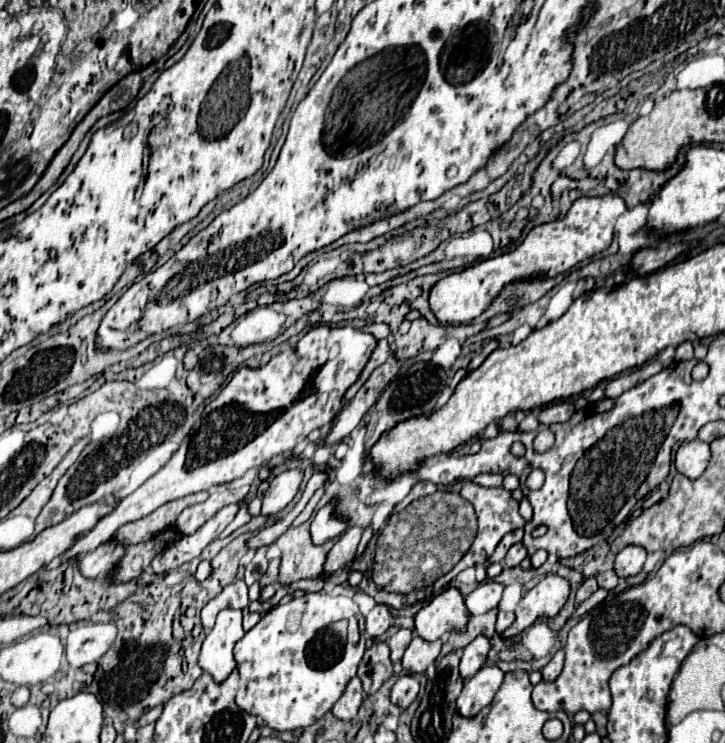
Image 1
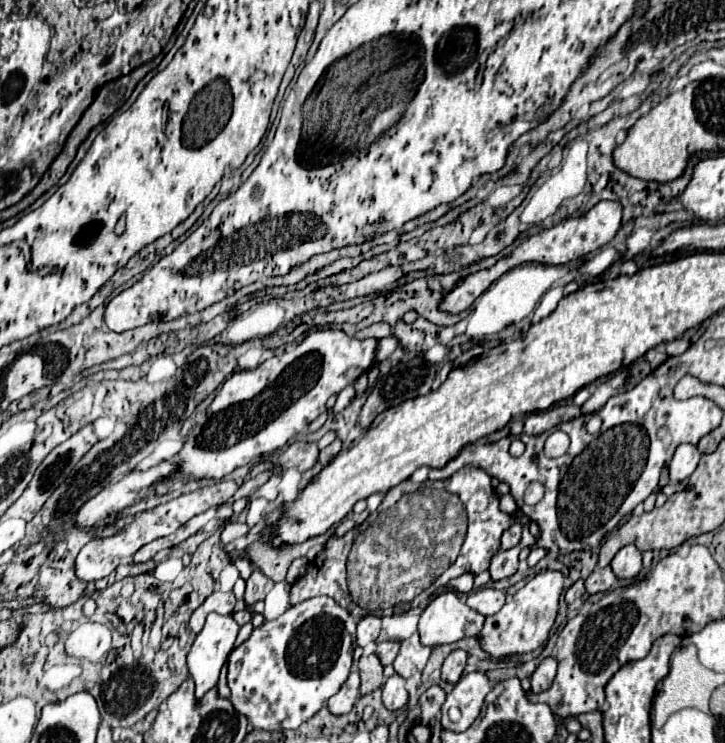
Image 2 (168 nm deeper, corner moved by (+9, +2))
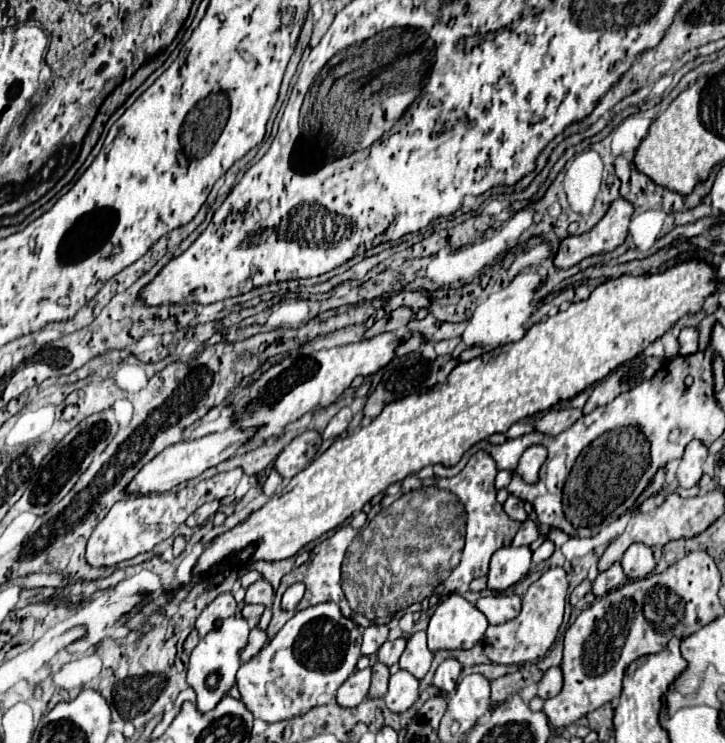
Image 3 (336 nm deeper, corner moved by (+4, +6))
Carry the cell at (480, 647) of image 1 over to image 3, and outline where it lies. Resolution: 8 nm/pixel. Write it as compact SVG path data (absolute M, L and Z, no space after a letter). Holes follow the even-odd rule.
M448 658L438 666L432 684L438 686L442 692L452 692L456 688L460 672L462 672L462 664L456 658Z

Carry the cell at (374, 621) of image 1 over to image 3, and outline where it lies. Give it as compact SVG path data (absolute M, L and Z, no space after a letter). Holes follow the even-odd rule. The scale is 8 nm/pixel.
M386 624L368 626L364 630L364 636L362 636L362 654L372 656L386 642L386 636L388 636L388 626Z

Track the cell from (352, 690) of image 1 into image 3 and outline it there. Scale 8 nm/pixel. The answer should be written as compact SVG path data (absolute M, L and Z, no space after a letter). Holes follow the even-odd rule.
M370 668L356 670L340 688L336 694L336 700L342 708L354 708L368 696L370 686Z

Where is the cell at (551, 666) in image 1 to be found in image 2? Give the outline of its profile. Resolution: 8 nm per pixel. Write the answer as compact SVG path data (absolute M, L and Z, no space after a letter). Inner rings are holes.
M555 658L543 660L541 666L535 670L535 674L531 676L531 692L539 694L539 692L551 688L555 672L557 672L557 660Z

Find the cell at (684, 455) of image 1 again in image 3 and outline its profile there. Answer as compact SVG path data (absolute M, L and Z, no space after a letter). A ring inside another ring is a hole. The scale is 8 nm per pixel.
M692 440L686 446L686 452L684 452L680 466L678 466L678 472L676 472L676 478L682 488L692 488L698 484L698 480L704 474L702 466L704 466L706 458L708 458L706 446L700 440Z

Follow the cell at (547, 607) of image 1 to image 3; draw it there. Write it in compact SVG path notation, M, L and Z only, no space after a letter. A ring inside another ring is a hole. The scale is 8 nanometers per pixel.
M550 568L548 572L544 572L536 582L530 584L528 592L522 596L522 610L516 618L504 624L488 626L482 640L486 656L496 664L522 664L544 656L552 646L558 628L562 624L566 592L568 592L568 580L564 568Z

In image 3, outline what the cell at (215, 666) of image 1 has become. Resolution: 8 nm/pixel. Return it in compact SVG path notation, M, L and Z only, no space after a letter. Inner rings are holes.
M230 616L218 620L216 630L208 632L200 640L200 644L192 650L190 664L188 664L188 684L196 692L200 712L212 710L220 702L220 698L234 686L234 676L236 670L240 668L240 650L248 644L248 634L250 634L248 622L244 618Z

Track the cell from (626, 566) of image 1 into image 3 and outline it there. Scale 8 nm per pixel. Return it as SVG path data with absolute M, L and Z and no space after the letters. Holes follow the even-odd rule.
M632 544L622 558L622 568L630 580L648 576L654 566L656 562L652 558L652 548L648 548L646 544Z

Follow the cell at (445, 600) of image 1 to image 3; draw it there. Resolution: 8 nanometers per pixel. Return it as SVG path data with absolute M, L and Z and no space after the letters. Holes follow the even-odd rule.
M460 594L446 596L434 610L428 624L428 648L436 650L458 650L472 648L484 638L488 620Z

